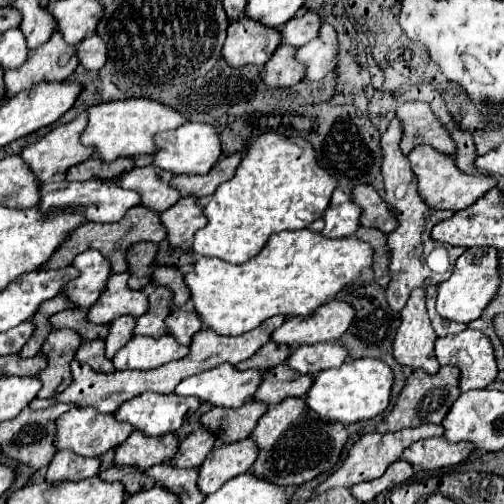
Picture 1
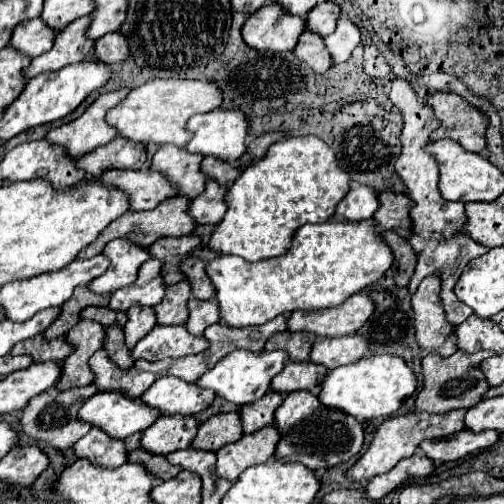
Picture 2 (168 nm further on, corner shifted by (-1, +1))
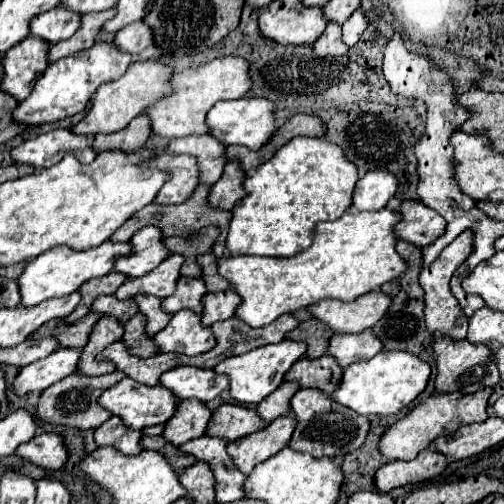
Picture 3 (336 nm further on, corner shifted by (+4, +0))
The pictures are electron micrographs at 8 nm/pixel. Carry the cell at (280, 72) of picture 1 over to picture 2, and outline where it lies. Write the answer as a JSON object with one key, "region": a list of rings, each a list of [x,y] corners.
{"region":[[[303,32],[295,50],[293,50],[293,54],[295,54],[297,60],[307,64],[315,74],[323,74],[331,66],[329,52],[327,52],[321,36],[317,36],[317,34]]]}

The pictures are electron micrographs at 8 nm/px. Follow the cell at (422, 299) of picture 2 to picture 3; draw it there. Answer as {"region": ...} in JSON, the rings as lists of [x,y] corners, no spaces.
{"region":[[[464,231],[460,237],[456,237],[448,247],[444,247],[444,251],[438,255],[438,259],[430,265],[426,265],[422,269],[422,275],[420,275],[420,285],[424,289],[424,303],[426,303],[426,323],[428,323],[428,329],[432,329],[432,333],[440,335],[450,335],[454,339],[464,339],[466,337],[466,331],[468,331],[468,317],[464,315],[464,311],[460,309],[458,305],[458,299],[454,297],[454,293],[450,291],[450,279],[452,275],[456,273],[456,269],[470,257],[472,253],[472,231]]]}

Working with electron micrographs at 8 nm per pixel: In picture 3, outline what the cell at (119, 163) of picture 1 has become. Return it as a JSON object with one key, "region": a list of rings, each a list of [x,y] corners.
{"region":[[[138,115],[136,119],[132,119],[132,123],[128,123],[128,127],[116,131],[116,133],[100,133],[94,137],[94,147],[98,153],[102,153],[104,149],[138,149],[142,145],[146,145],[148,135],[152,133],[152,123],[148,115]]]}

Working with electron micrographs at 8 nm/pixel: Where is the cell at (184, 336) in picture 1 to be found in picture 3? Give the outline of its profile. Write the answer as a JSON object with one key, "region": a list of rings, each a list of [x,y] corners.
{"region":[[[218,291],[218,293],[208,293],[204,297],[204,313],[202,313],[202,323],[212,325],[216,321],[224,321],[236,313],[236,307],[242,303],[240,295],[236,291]]]}

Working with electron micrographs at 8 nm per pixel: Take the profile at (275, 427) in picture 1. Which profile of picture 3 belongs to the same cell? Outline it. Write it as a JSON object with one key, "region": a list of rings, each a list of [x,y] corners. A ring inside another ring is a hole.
{"region":[[[300,389],[292,401],[290,401],[292,413],[298,417],[298,427],[290,439],[290,447],[296,451],[308,451],[310,455],[316,457],[344,457],[352,451],[356,451],[370,429],[370,421],[364,415],[354,413],[352,409],[332,401],[326,393],[318,389]],[[304,431],[304,437],[302,437]]]}

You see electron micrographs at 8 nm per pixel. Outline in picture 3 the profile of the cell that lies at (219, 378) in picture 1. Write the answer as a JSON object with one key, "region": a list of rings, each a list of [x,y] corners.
{"region":[[[286,339],[284,343],[278,345],[264,345],[256,347],[248,353],[228,357],[220,361],[214,371],[216,373],[226,373],[230,377],[230,395],[240,403],[240,405],[256,405],[262,399],[266,399],[282,381],[288,369],[306,353],[306,343],[302,341],[290,341]]]}

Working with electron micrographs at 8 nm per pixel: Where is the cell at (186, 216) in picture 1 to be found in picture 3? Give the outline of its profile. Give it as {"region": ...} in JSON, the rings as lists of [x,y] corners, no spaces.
{"region":[[[232,159],[224,167],[224,175],[218,179],[218,183],[210,191],[212,207],[220,207],[226,211],[232,209],[236,205],[236,201],[240,201],[246,195],[246,191],[242,187],[244,179],[246,179],[246,173],[240,167],[240,161]]]}

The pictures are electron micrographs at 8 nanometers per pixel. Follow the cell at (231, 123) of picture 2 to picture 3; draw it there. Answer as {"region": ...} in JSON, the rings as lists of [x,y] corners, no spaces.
{"region":[[[242,97],[242,99],[218,101],[210,109],[206,123],[212,129],[210,135],[216,135],[216,139],[220,139],[222,143],[246,145],[258,151],[264,143],[270,141],[270,137],[276,131],[276,107],[274,107],[274,101],[268,101],[264,97]]]}

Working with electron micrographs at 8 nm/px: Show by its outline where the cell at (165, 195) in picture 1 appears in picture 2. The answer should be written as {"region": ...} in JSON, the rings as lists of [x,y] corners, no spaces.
{"region":[[[161,146],[153,156],[149,168],[169,178],[169,182],[173,182],[179,190],[177,196],[195,198],[197,194],[201,194],[207,180],[201,178],[201,172],[197,170],[201,160],[203,158],[197,158],[197,154],[185,154],[185,148]]]}

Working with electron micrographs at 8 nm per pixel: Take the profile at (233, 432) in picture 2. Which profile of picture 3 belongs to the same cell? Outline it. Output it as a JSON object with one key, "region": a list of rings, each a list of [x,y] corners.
{"region":[[[222,405],[212,413],[208,433],[216,437],[228,437],[230,441],[246,437],[264,429],[268,423],[256,413],[256,409],[248,409],[242,405]]]}

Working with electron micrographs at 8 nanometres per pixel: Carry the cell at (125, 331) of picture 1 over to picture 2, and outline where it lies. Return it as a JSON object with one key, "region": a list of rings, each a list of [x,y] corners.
{"region":[[[131,308],[127,312],[127,322],[123,326],[125,346],[133,348],[137,340],[141,340],[153,326],[155,326],[153,308]]]}

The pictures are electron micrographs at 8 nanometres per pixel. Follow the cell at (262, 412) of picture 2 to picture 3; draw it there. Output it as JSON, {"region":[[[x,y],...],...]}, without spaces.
{"region":[[[284,381],[272,395],[268,395],[268,399],[264,399],[258,407],[256,407],[256,411],[258,411],[258,415],[264,419],[264,421],[274,421],[276,417],[280,417],[280,415],[286,415],[288,411],[290,411],[290,399],[292,399],[292,395],[296,393],[300,389],[300,385],[298,383],[294,383],[294,381]]]}

